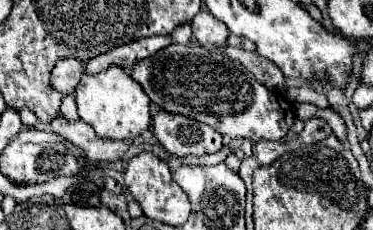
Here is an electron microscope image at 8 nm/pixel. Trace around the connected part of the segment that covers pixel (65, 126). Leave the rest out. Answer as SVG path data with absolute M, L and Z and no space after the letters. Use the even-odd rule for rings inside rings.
M60 114L50 122L50 130L76 144L90 162L114 162L128 150L126 142L100 140L90 124L82 120L64 120Z

